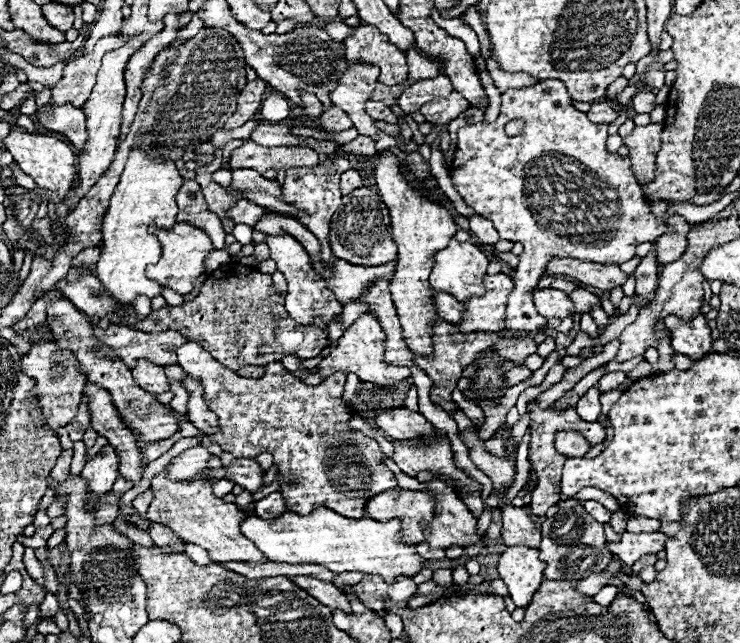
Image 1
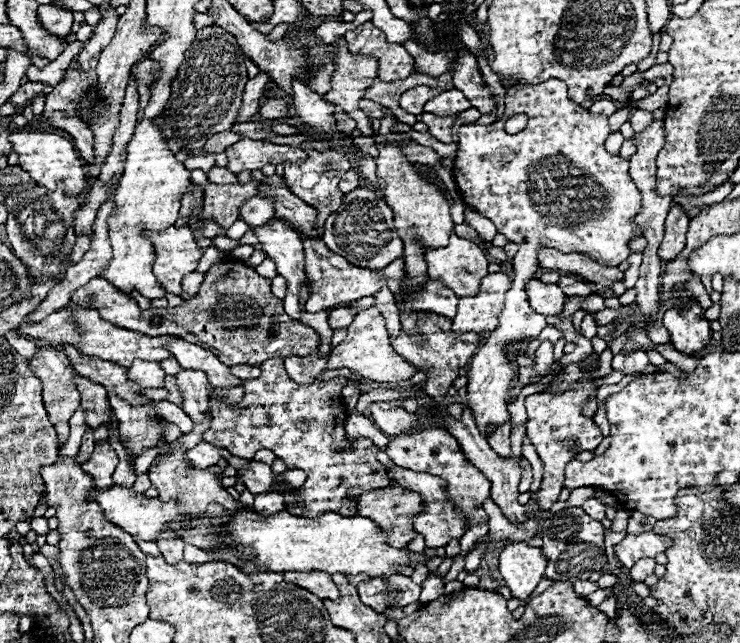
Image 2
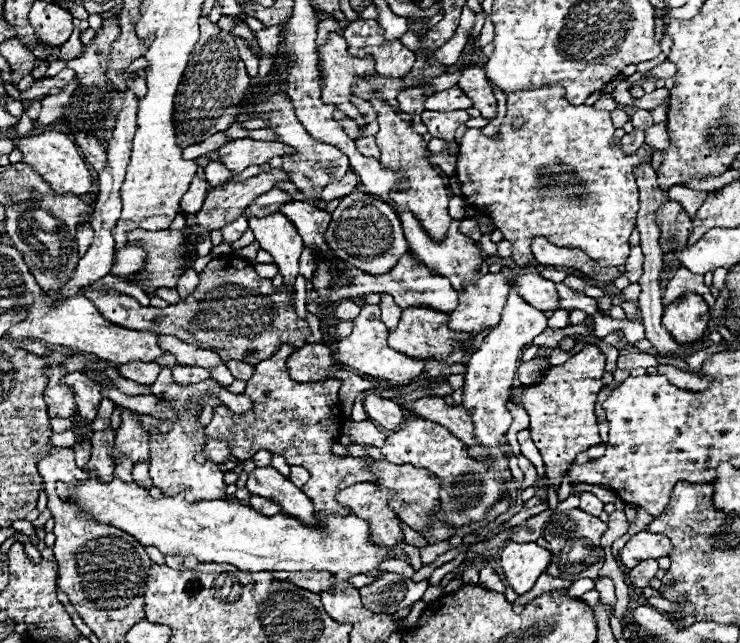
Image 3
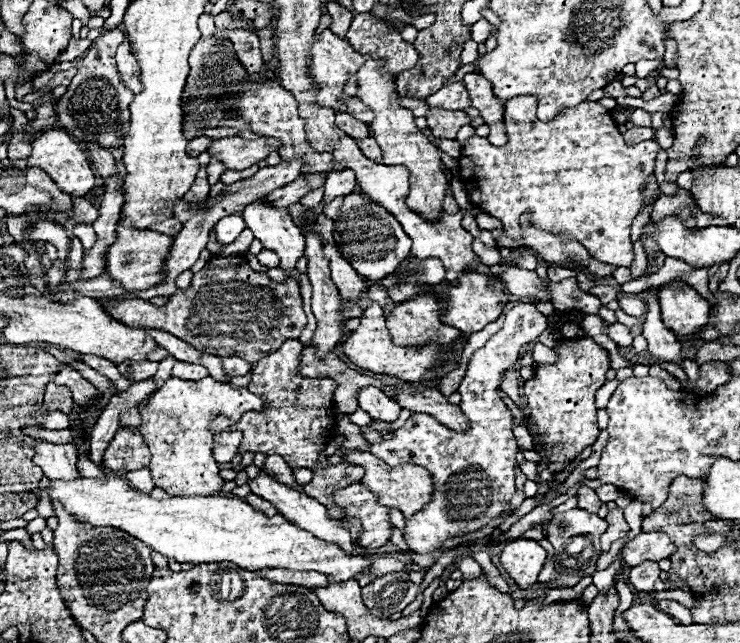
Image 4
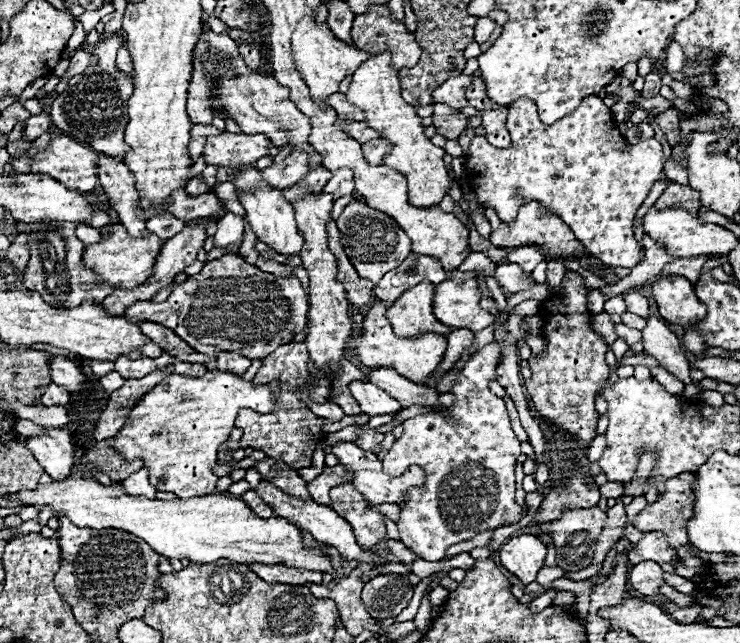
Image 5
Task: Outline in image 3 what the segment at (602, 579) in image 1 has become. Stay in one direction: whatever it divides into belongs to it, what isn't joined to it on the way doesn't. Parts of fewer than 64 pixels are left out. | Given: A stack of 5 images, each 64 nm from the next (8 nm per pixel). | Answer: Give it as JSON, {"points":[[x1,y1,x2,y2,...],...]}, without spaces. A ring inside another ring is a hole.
{"points":[[580,578,580,580,576,580,568,590,566,590,566,594,568,596,574,596,574,598,580,598,584,592,588,592,588,590,594,590,594,580,592,578]]}

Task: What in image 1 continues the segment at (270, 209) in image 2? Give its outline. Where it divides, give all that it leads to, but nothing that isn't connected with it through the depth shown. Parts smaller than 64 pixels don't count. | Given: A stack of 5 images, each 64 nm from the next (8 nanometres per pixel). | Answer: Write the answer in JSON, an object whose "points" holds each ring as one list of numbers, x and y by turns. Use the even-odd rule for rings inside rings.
{"points":[[240,200,238,204,234,204,230,208,230,218,236,224,248,224,254,226,254,222,258,222,258,218,262,218,262,214,266,214,266,208,258,206,252,200]]}

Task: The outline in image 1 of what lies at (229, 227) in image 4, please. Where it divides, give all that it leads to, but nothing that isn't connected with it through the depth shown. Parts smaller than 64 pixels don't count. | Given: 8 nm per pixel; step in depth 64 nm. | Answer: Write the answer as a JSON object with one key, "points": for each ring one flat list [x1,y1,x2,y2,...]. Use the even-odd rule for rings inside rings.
{"points":[[236,224,236,226,234,226,232,236,234,236,240,244,250,244,250,242,252,242,252,226,242,226,242,224]]}

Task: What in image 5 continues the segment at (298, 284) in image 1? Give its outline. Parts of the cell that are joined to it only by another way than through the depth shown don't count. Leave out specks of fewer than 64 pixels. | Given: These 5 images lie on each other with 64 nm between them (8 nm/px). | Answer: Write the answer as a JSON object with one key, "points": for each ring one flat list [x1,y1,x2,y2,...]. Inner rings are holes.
{"points":[[256,166,232,168,232,174,234,174,232,184,236,186,238,198,240,198,242,206,246,208,252,230,258,234,258,238,262,242,266,242,268,246,276,248,276,252,280,252,280,254,300,254,302,236,300,236,296,222,294,222,294,208,290,202,286,202,284,192,268,186,262,178,262,170,258,170]]}

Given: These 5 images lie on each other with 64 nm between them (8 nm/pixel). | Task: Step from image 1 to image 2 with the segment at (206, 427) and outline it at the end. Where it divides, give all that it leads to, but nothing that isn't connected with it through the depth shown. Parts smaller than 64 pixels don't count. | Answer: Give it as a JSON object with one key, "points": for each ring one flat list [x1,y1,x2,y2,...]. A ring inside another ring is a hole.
{"points":[[180,370,176,374,176,384,184,396,182,408,194,420,194,424,204,420,208,408,208,378,202,372,194,370]]}

